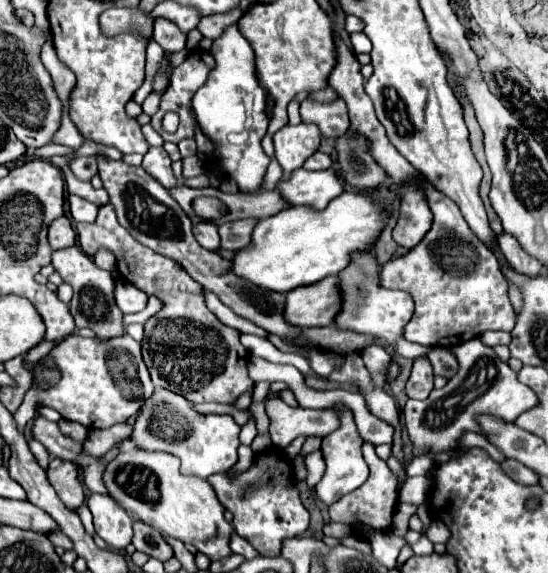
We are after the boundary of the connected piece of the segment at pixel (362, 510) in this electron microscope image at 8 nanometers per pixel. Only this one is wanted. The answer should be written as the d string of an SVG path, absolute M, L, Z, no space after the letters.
M364 442L362 444L362 454L366 464L370 466L370 476L366 480L366 484L362 484L360 488L356 488L354 492L342 496L336 504L330 506L330 518L334 522L344 522L352 528L356 528L358 532L366 534L368 528L376 528L376 530L386 530L392 524L392 514L396 510L398 504L398 476L388 468L388 464L376 454L374 444Z

